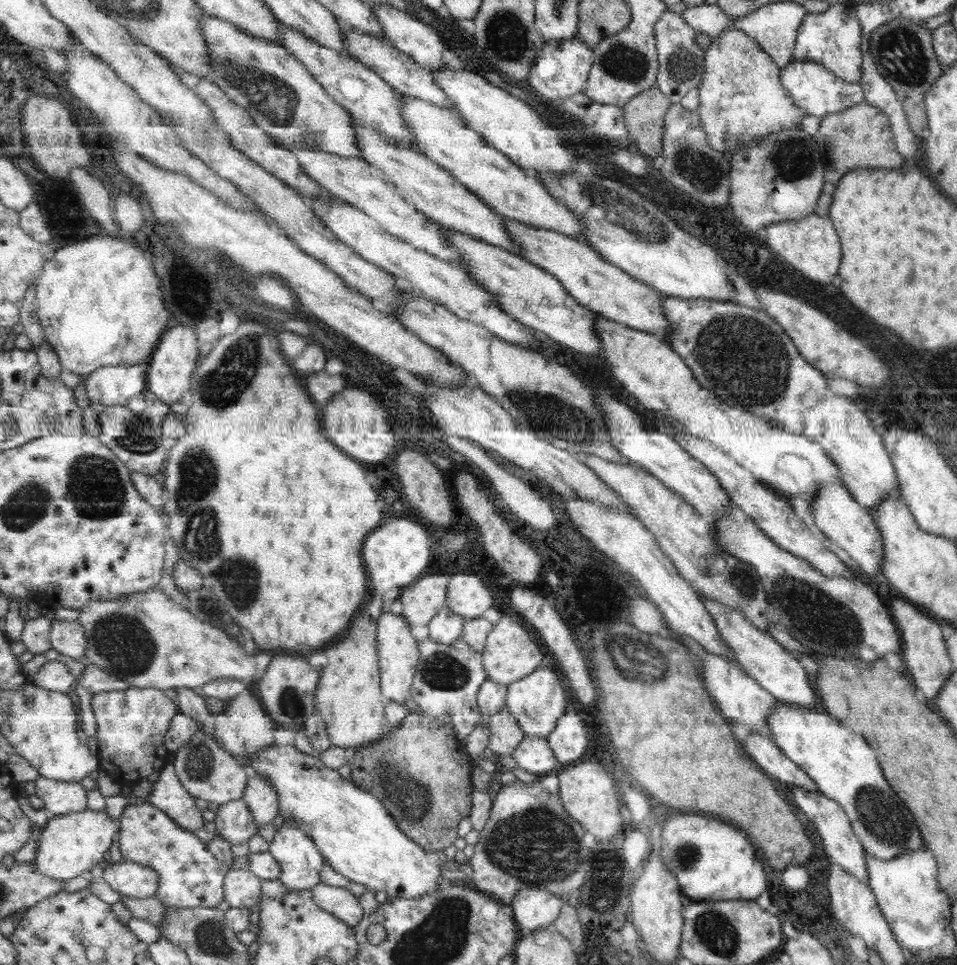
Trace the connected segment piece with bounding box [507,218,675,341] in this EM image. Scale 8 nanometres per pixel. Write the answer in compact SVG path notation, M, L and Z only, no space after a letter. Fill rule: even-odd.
M507 218L507 227L514 236L515 243L519 243L519 247L523 245L519 256L559 277L565 289L581 305L609 320L656 335L665 341L675 332L675 327L671 325L664 310L665 295L651 285L639 281L632 274L626 273L620 266L607 261L593 246L553 230L527 226L516 219Z

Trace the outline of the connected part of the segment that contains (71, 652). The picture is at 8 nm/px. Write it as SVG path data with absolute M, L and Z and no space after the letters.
M55 620L48 636L49 647L57 653L76 660L87 657L87 633L79 621Z

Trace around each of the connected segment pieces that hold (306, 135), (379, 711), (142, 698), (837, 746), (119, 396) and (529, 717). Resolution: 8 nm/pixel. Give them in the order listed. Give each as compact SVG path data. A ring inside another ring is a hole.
M204 13L200 22L213 57L211 62L213 72L206 78L217 83L217 86L220 86L237 104L244 106L245 110L253 115L257 125L287 148L308 147L309 150L325 150L329 154L339 154L342 158L362 159L363 153L355 129L357 122L353 115L325 90L325 87L309 72L308 67L296 55L290 53L287 47L281 44L277 46L265 38L245 34L245 31L235 26L233 22L215 18L213 15Z
M361 610L349 628L349 634L334 646L324 650L328 663L321 670L320 686L316 690L316 708L324 719L334 746L357 749L381 740L387 731L386 698L381 685L378 621Z
M135 687L123 691L103 691L94 694L91 699L92 711L96 717L99 739L99 757L101 769L117 785L132 788L142 780L155 779L170 761L171 752L165 746L169 727L180 713L179 706L173 698L167 698L163 690Z
M775 700L767 728L768 736L777 748L815 782L819 793L843 810L864 852L873 858L889 860L899 854L921 850L923 840L911 814L885 782L875 752L865 744L861 736L849 732L845 726L841 728L827 713L791 706L779 700Z
M149 364L103 366L85 377L91 403L127 406L131 396L141 394L148 384Z
M542 667L537 673L508 686L506 705L526 735L548 737L566 714L570 700L559 673L553 668Z

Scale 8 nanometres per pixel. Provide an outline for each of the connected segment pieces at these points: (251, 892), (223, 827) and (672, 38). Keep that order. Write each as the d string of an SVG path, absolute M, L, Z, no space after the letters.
M247 868L229 869L225 877L225 900L230 906L240 909L251 908L263 897L263 879Z
M245 799L219 805L215 814L215 833L233 844L248 843L250 838L259 832L259 823L255 821L253 811L249 809Z
M667 10L656 24L657 52L660 59L656 86L675 104L681 103L688 96L689 89L697 88L703 76L704 49L696 42L696 34L681 13Z

